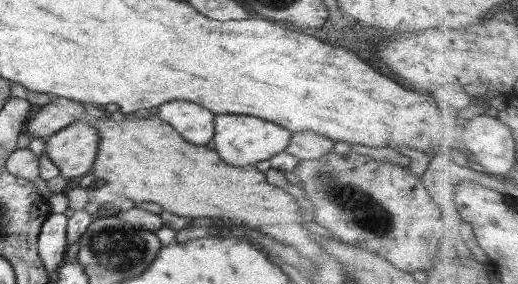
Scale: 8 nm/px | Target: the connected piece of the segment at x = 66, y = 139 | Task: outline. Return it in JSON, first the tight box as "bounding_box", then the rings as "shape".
{"bounding_box":[45,120,99,178],"shape":[[[86,120],[67,126],[45,142],[47,158],[57,166],[63,178],[83,176],[92,170],[99,140]]]}

